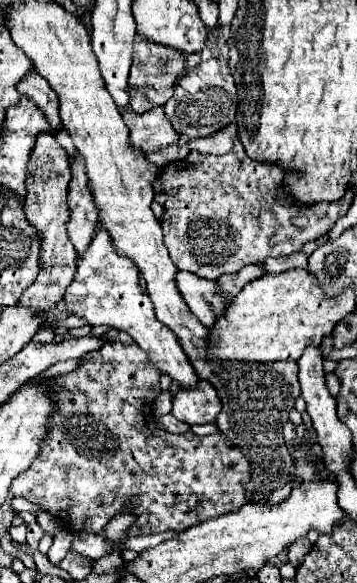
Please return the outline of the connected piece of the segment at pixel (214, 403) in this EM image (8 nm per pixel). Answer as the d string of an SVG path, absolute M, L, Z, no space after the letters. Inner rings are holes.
M200 381L198 389L180 389L172 405L172 415L188 425L214 423L222 411L222 401L218 401L218 393L208 381Z

